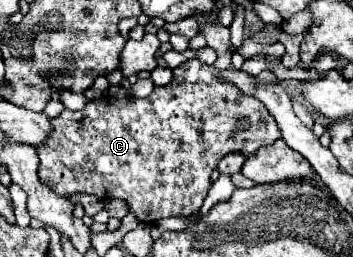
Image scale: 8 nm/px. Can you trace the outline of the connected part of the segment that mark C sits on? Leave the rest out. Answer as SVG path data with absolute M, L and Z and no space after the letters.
M190 59L172 69L172 73L172 83L154 87L146 99L104 97L88 101L82 111L64 109L62 115L54 117L50 139L36 147L42 183L64 197L82 191L98 199L122 199L142 223L156 223L166 217L196 213L210 189L210 175L224 155L242 153L250 157L280 137L280 129L266 107L232 83L222 81L214 65Z

